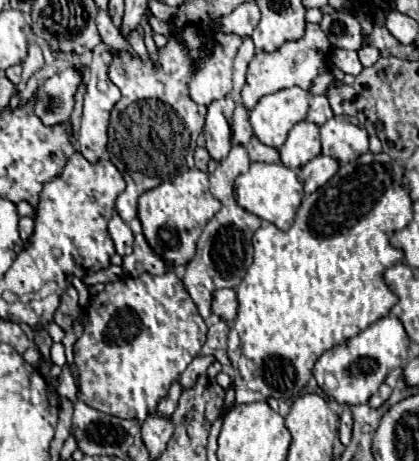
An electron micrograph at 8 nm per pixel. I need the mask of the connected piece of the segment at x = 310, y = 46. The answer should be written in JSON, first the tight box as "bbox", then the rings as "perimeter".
{"bbox":[241,24,331,110],"perimeter":[[[307,24],[305,36],[301,40],[297,40],[297,42],[285,42],[285,46],[281,46],[281,50],[277,50],[277,54],[261,54],[261,52],[257,52],[255,58],[251,60],[251,64],[249,64],[249,70],[247,70],[247,84],[241,90],[243,106],[247,110],[253,110],[255,104],[263,96],[273,94],[273,92],[283,90],[283,88],[299,86],[299,88],[307,90],[311,86],[311,80],[317,74],[327,72],[329,54],[331,54],[329,38],[325,38],[325,34],[321,34],[321,28],[317,24]]]}

